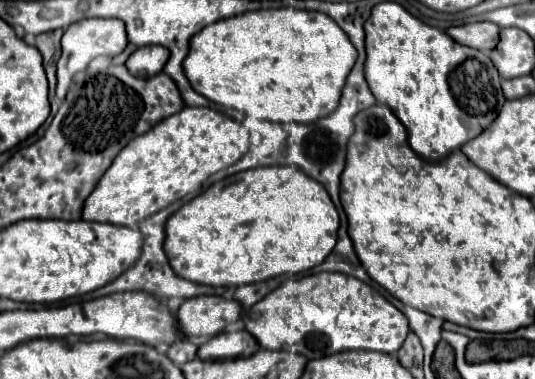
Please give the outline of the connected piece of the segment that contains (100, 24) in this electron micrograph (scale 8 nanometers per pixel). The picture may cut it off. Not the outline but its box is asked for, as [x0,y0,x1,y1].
[58,18,128,100]

